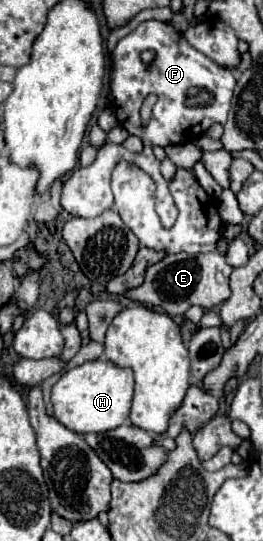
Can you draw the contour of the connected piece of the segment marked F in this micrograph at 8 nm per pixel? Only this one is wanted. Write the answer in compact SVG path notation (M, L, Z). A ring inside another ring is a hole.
M141 22L133 32L123 36L113 50L111 92L115 98L115 114L119 124L129 134L135 134L143 140L143 146L149 142L153 146L193 142L215 122L225 124L233 88L233 72L195 50L169 22ZM145 50L155 52L151 62L141 60L141 52ZM149 94L155 94L157 102L153 106L151 120L143 124L139 118L139 108Z

